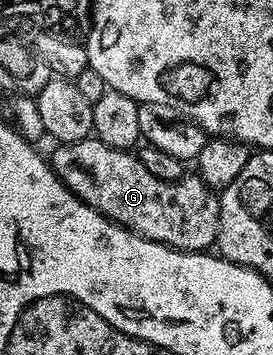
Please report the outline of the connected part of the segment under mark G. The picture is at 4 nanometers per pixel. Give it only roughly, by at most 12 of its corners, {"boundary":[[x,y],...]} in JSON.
{"boundary":[[59,143],[59,180],[100,216],[171,249],[203,251],[219,216],[138,154]]}

